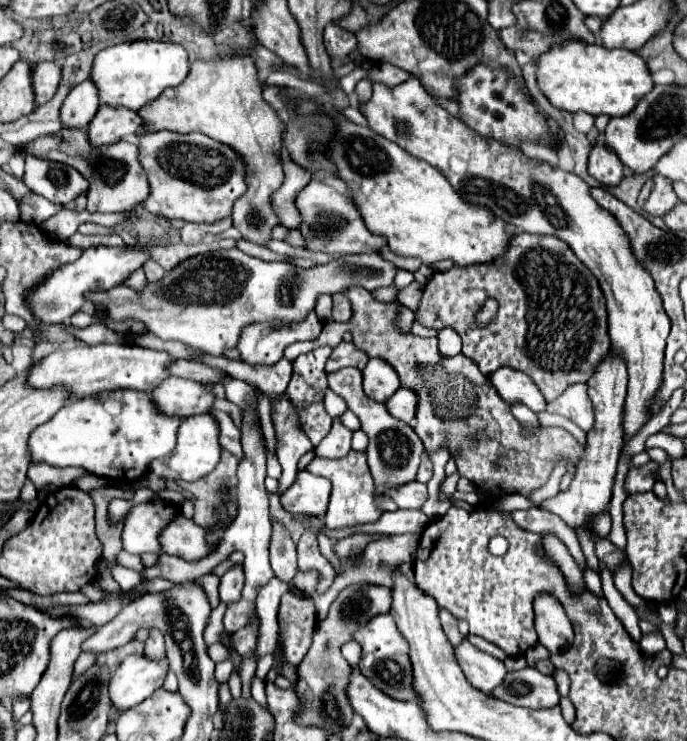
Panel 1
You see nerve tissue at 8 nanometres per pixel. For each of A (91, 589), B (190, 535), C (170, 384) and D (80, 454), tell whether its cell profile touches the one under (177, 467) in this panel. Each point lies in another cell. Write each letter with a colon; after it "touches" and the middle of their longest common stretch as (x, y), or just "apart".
A: apart
B: apart
C: touches (195, 414)
D: touches (176, 440)

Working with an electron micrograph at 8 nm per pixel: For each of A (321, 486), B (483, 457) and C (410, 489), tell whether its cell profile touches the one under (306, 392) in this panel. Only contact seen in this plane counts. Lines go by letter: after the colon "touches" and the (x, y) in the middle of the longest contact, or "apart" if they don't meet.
A: apart
B: touches (310, 351)
C: apart

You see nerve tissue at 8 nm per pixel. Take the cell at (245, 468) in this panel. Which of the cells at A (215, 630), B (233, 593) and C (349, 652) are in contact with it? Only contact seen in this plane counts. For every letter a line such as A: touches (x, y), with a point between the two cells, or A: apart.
A: touches (222, 620)
B: touches (243, 586)
C: apart

